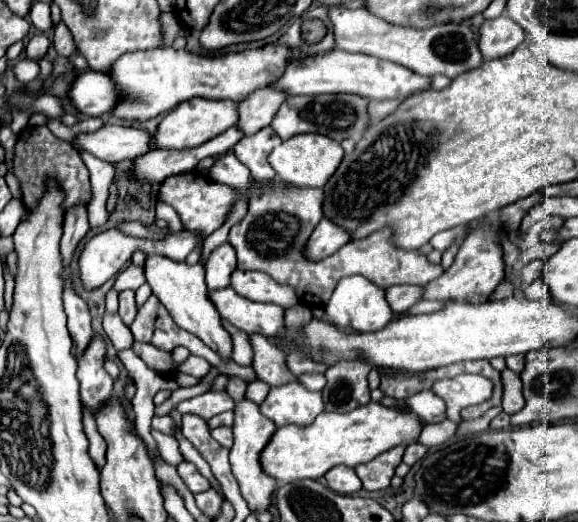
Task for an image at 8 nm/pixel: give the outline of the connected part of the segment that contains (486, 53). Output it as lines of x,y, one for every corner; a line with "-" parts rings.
499,16
481,24
477,46
483,58
491,60
511,54
523,42
523,38
525,34
519,24
515,24
509,16

